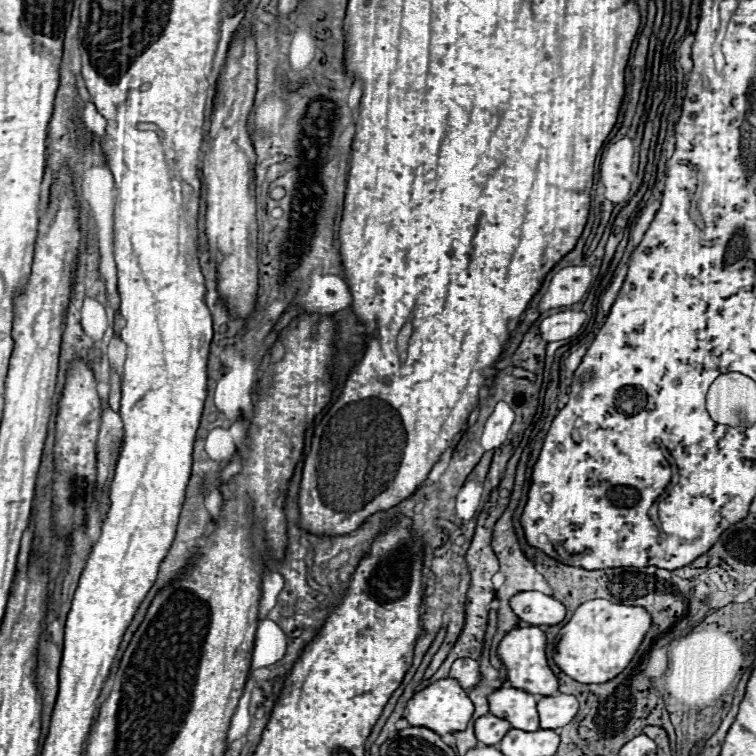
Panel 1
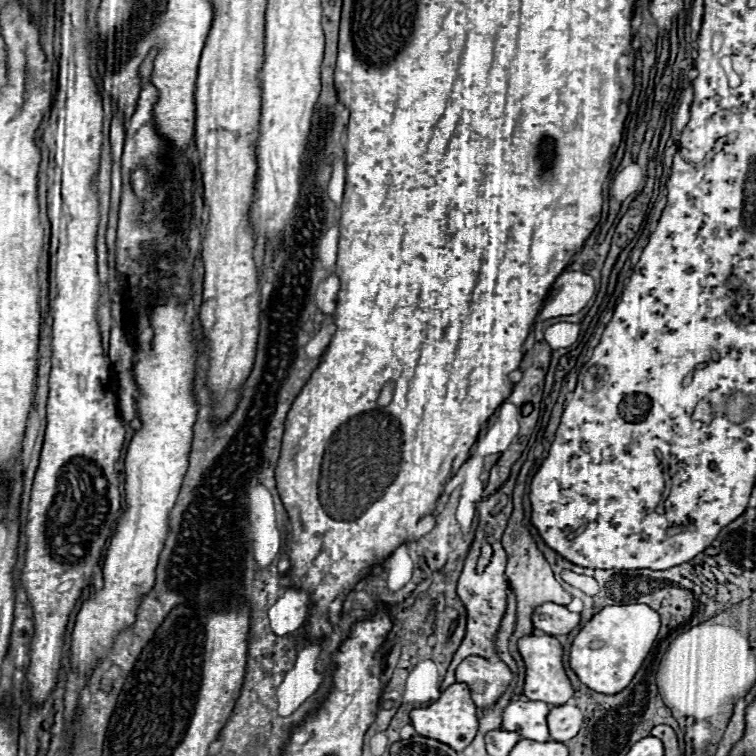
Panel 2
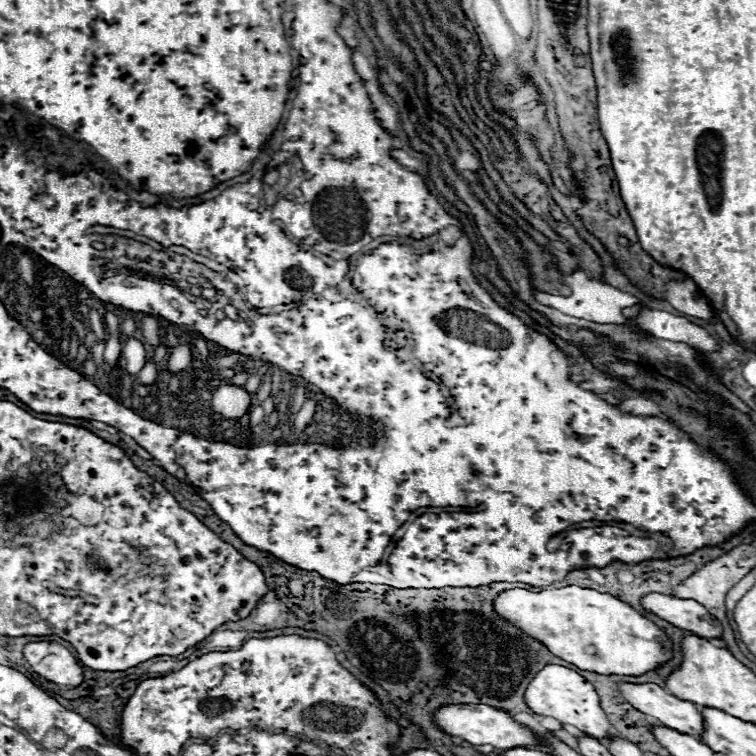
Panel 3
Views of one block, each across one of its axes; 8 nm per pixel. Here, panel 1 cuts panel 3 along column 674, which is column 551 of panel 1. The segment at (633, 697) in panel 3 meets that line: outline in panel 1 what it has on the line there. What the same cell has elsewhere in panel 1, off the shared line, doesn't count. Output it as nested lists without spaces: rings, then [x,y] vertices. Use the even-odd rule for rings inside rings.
[[[570,694],[544,696],[538,700],[538,714],[540,714],[542,730],[556,730],[570,724],[576,712],[578,712],[578,700]]]

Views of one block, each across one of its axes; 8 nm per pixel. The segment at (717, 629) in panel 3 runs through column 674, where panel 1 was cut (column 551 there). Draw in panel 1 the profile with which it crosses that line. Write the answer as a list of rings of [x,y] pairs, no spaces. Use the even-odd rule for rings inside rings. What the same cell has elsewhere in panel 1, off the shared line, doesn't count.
[[[520,592],[512,596],[510,606],[520,620],[532,626],[556,626],[566,616],[564,604],[542,592]]]

